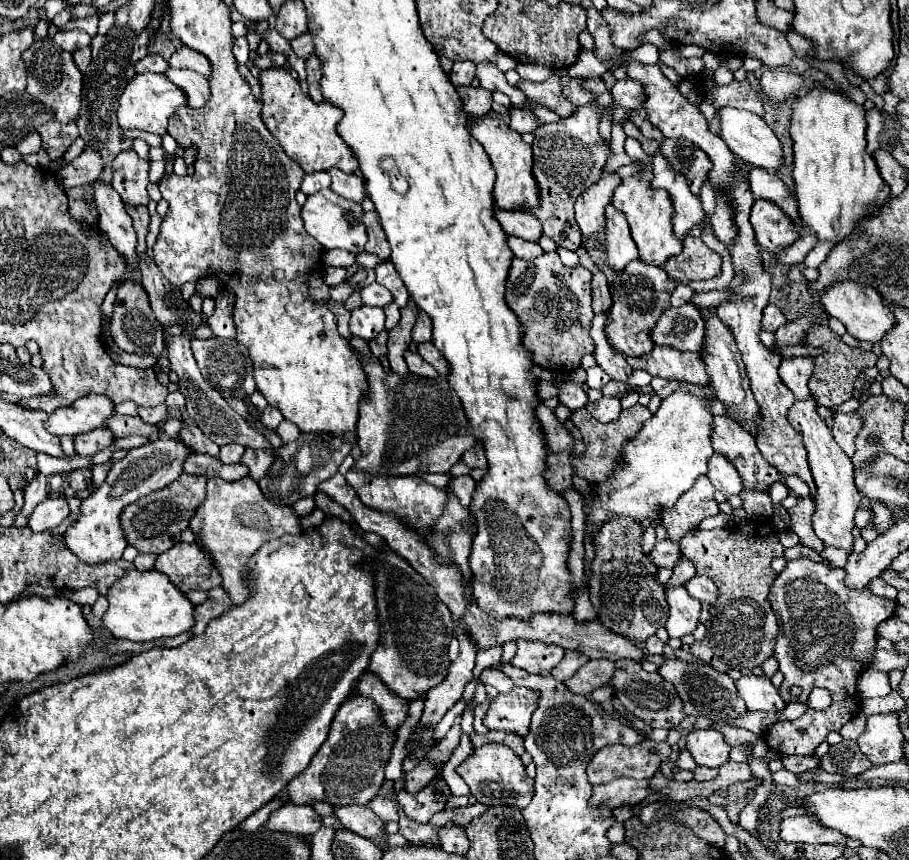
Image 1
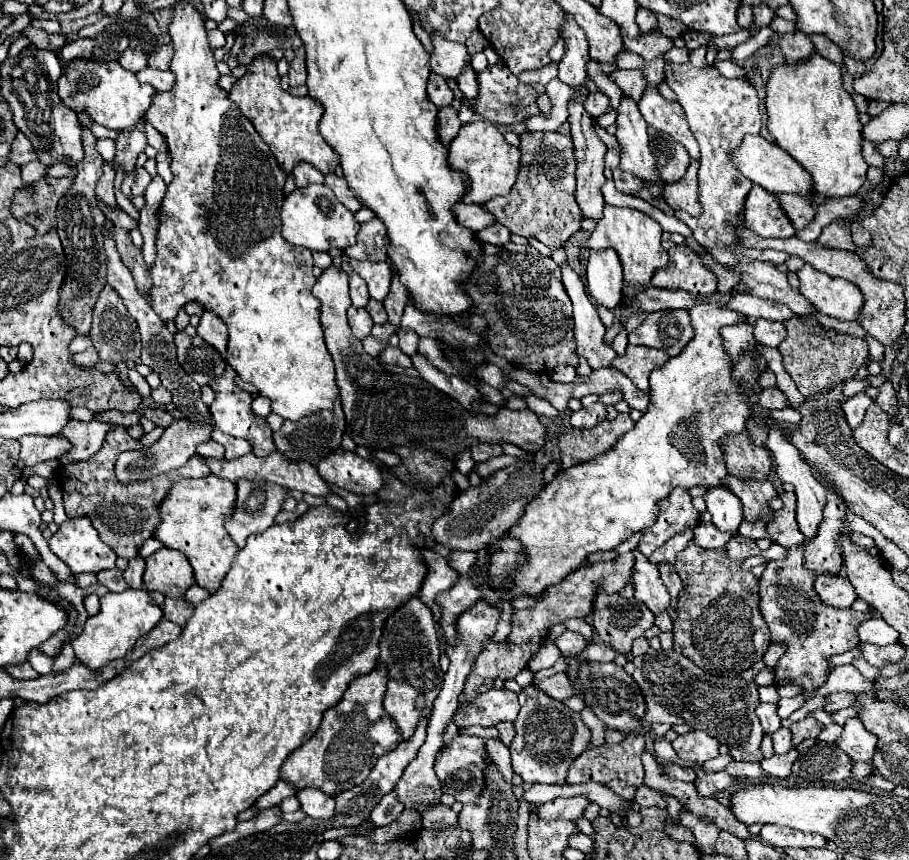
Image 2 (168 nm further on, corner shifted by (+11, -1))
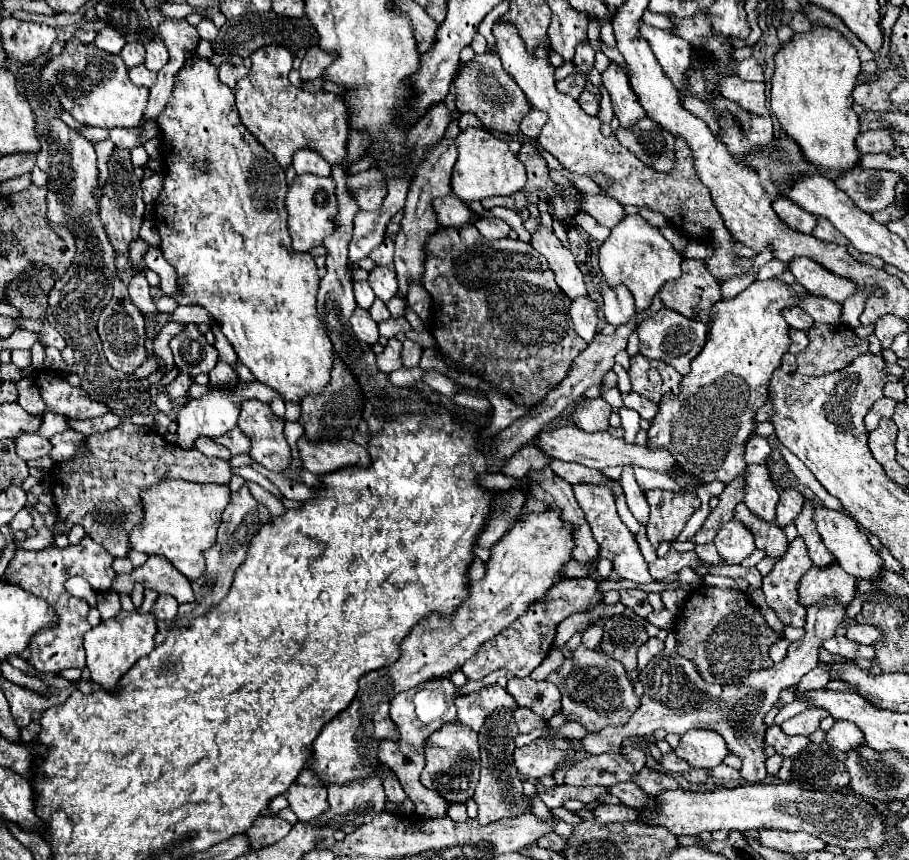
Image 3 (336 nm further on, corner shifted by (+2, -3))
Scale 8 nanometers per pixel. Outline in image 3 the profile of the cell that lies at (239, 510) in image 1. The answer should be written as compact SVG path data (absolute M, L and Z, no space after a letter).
M164 480L142 490L144 518L142 524L134 526L128 542L130 548L148 556L158 554L172 562L188 580L196 580L204 574L204 550L216 544L216 532L220 516L230 502L230 488L220 484L196 484L182 480Z

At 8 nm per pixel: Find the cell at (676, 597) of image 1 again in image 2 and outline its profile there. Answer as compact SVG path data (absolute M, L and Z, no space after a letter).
M633 550L633 554L635 554L635 574L633 574L635 598L645 602L647 608L653 610L655 614L667 612L673 598L665 590L665 584L657 574L657 566L653 566L639 550Z

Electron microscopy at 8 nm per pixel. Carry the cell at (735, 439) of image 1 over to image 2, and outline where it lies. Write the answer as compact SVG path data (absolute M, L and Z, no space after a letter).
M731 474L727 476L727 488L743 502L743 516L747 520L763 518L765 522L771 516L771 508L767 502L777 496L777 490L773 482L757 482L755 478L733 478Z

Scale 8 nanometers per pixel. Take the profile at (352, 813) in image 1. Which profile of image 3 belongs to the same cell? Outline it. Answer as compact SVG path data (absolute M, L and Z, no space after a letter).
M294 782L286 792L286 800L288 808L298 816L300 822L312 820L328 808L326 786L300 786Z

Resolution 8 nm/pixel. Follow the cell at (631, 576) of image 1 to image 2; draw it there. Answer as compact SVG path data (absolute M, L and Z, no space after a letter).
M597 594L593 602L593 628L613 650L627 654L635 638L643 636L655 622L655 614L643 602L633 602L617 594Z

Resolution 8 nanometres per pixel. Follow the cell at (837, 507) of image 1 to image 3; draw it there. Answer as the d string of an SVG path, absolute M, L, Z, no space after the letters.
M838 564L826 568L810 568L800 580L800 602L804 608L820 606L824 600L836 600L848 608L856 594L854 576L844 572Z

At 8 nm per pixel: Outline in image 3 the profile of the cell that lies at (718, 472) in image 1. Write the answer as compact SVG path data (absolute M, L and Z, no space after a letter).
M734 520L722 524L722 528L714 538L714 544L724 564L740 564L756 550L754 538L750 536L750 532Z

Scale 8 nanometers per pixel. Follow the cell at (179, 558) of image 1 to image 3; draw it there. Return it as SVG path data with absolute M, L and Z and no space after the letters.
M150 556L140 568L134 568L130 574L118 574L112 590L120 594L130 594L134 584L142 584L144 588L150 588L158 594L170 594L180 604L194 600L186 576L178 574L178 570L174 570L172 564L168 564L162 556Z

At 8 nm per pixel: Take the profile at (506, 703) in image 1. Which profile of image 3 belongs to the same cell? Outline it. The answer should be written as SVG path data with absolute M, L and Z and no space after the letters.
M498 684L486 686L470 696L460 696L454 704L458 708L458 720L472 730L480 730L486 716L492 712L502 708L516 708L514 698L506 692L506 688L500 688Z

